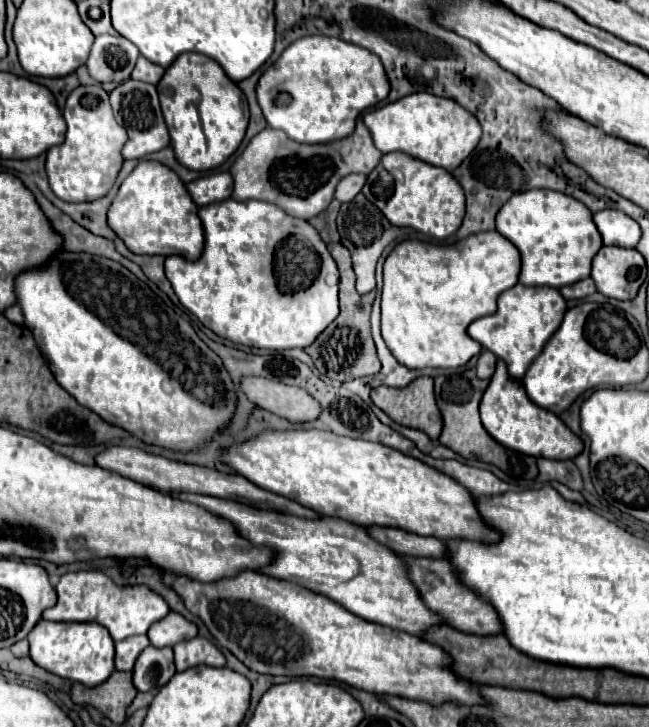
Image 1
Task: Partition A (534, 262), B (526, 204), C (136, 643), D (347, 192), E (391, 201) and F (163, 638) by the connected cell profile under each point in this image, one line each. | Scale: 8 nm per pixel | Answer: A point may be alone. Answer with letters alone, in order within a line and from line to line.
A B
C
D
E
F

